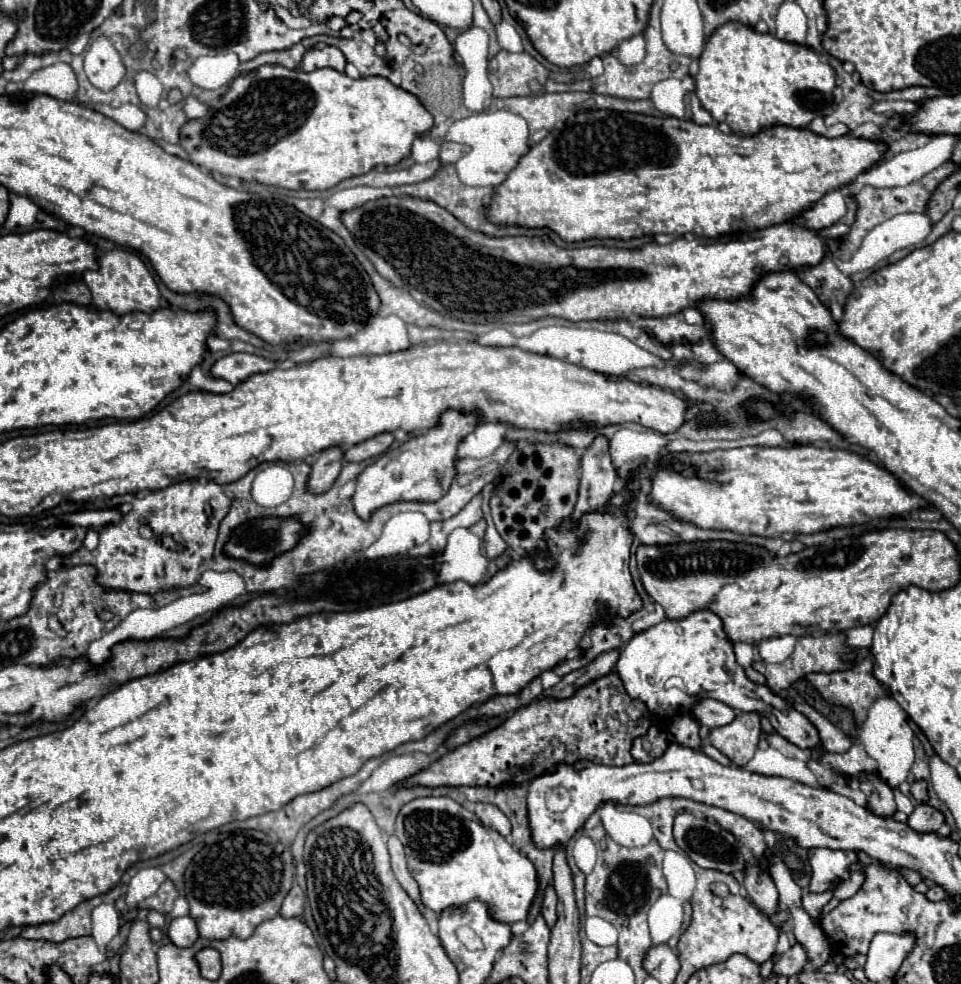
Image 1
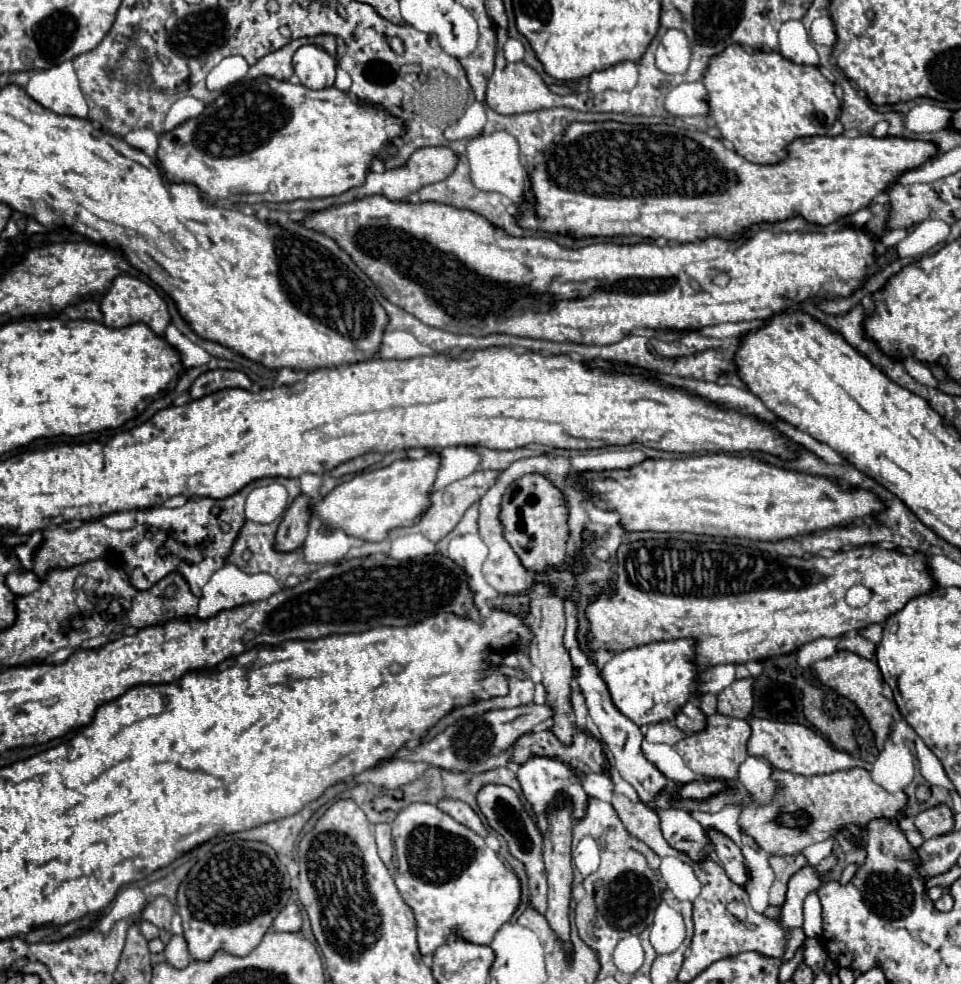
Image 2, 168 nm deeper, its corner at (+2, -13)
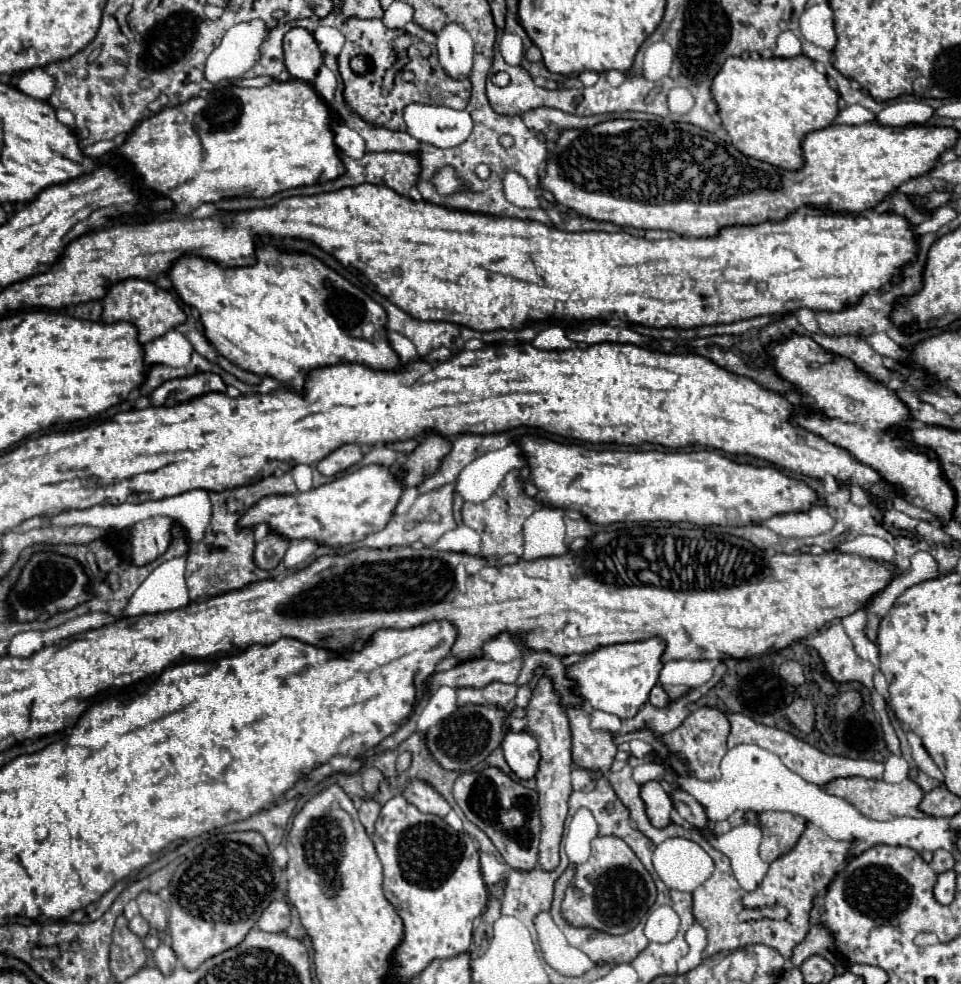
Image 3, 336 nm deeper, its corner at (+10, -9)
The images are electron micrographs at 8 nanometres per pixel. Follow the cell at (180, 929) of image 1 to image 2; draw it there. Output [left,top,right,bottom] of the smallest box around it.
[165,936,191,968]

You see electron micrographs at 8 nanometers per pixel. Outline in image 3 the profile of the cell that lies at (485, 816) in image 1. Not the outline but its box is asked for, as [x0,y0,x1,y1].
[401,780,451,818]

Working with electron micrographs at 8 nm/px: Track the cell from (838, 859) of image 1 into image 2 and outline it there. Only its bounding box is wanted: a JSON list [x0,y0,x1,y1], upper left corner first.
[803,896,821,938]

